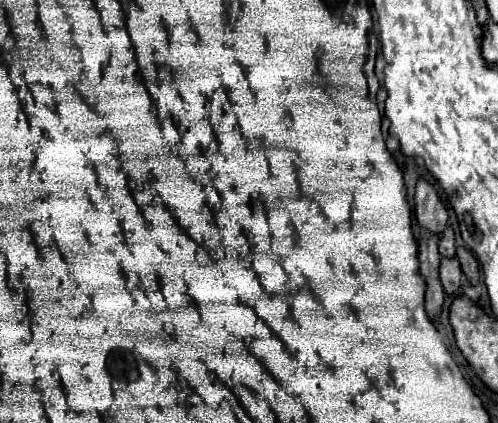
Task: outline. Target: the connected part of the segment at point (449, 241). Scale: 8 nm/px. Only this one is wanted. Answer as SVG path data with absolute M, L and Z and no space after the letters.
M447 225L445 231L441 233L439 253L441 253L443 257L453 257L453 255L455 255L455 231L453 231L451 225Z

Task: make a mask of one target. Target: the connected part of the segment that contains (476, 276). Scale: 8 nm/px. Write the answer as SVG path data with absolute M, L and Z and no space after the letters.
M459 247L459 249L457 249L457 259L461 261L461 269L463 269L465 277L467 277L473 285L477 285L477 283L481 281L481 271L479 271L479 263L477 263L475 255L473 255L469 249Z

